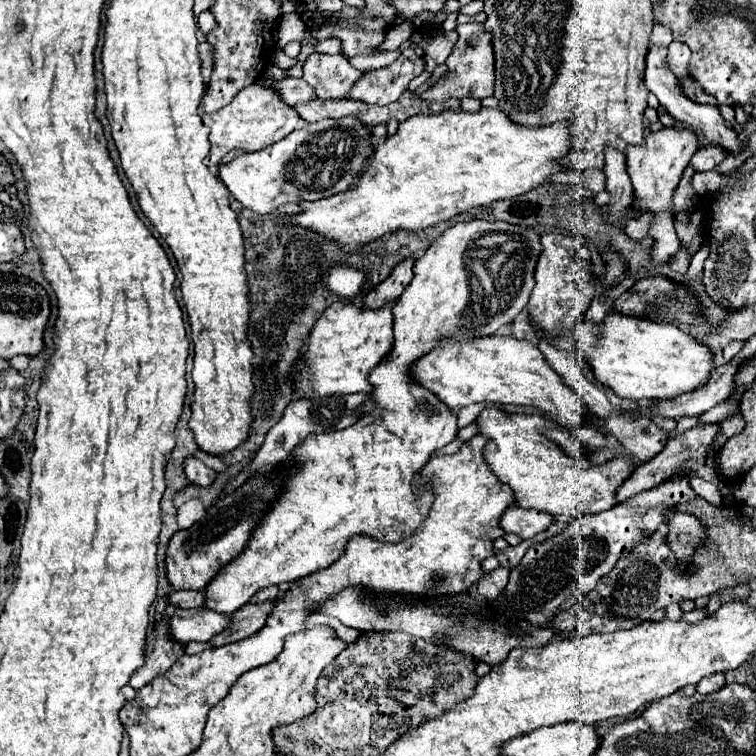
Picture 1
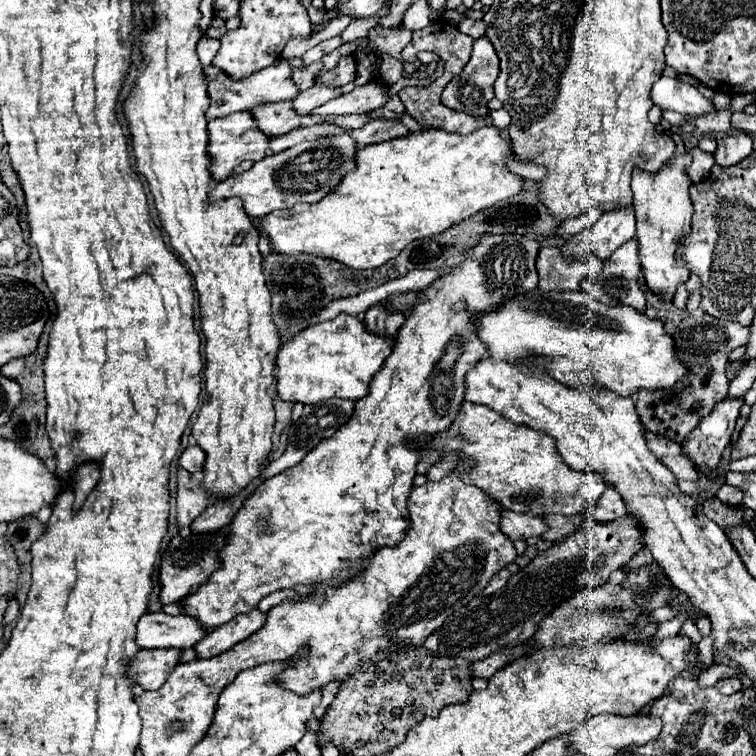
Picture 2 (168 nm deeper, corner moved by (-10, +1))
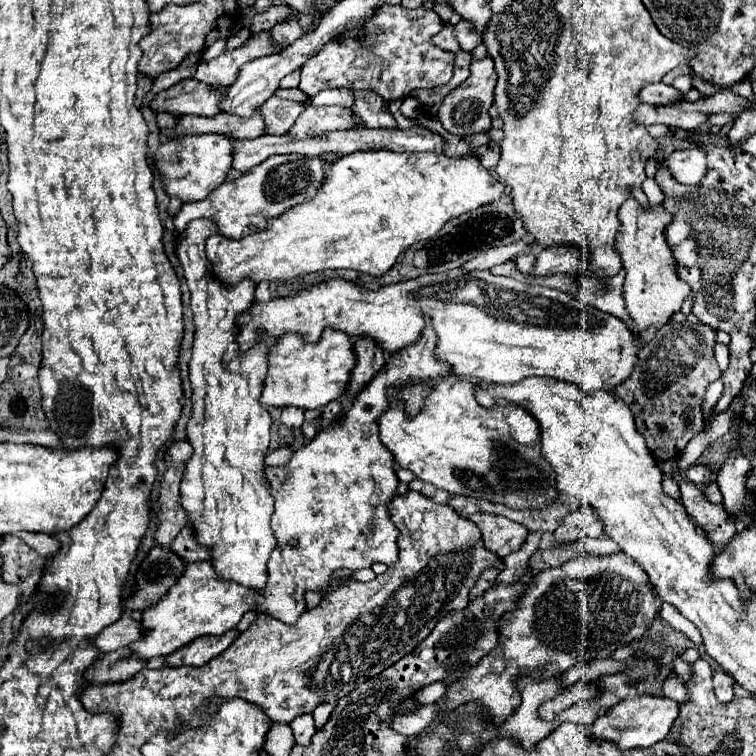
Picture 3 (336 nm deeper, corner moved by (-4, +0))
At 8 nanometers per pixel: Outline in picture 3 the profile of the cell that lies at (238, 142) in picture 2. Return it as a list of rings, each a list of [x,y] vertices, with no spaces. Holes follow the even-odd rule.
[[[190,135],[160,143],[160,147],[152,155],[152,161],[154,167],[160,171],[162,187],[168,193],[168,197],[180,199],[182,203],[206,199],[210,191],[214,191],[220,183],[224,183],[226,173],[232,167],[232,143],[234,141],[226,137],[214,137],[214,135],[202,135],[202,137]]]

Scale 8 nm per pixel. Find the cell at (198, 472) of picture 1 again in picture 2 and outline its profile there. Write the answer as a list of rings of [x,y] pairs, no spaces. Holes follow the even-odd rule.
[[[188,446],[180,456],[180,466],[192,474],[202,474],[204,468],[204,450],[200,446]]]

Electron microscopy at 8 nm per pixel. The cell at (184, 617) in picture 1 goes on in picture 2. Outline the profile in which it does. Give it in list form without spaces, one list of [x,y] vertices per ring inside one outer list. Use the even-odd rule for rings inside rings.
[[[144,614],[138,620],[136,644],[140,648],[194,648],[208,630],[194,618],[186,614],[168,616],[160,614]]]

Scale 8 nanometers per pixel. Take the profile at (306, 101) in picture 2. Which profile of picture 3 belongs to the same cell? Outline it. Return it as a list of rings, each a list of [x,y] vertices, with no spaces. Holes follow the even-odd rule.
[[[270,97],[262,105],[262,119],[268,135],[284,135],[294,125],[298,115],[304,111],[302,103],[286,101],[280,97]]]

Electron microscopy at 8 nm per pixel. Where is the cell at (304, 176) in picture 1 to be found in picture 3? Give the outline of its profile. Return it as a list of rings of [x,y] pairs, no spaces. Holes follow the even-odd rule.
[[[274,155],[274,157],[268,157],[266,161],[256,165],[254,169],[246,171],[240,179],[222,183],[204,201],[184,203],[180,207],[180,211],[174,215],[174,229],[176,229],[176,233],[182,235],[190,221],[194,221],[194,219],[210,219],[218,227],[218,233],[228,237],[228,239],[242,239],[242,237],[246,237],[250,233],[264,231],[264,229],[268,229],[268,221],[270,219],[278,217],[280,213],[284,213],[286,209],[290,209],[290,207],[294,207],[298,203],[314,197],[318,185],[322,185],[322,181],[324,181],[324,167],[326,165],[322,165],[322,161],[318,161],[318,157],[304,157],[304,155]]]

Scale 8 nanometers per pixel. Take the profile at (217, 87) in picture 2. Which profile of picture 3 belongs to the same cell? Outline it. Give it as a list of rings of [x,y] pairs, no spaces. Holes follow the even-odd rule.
[[[182,79],[170,89],[158,93],[150,101],[152,111],[170,111],[178,115],[202,115],[214,117],[218,109],[218,101],[222,99],[226,89],[210,89],[210,85],[202,85],[194,79]]]

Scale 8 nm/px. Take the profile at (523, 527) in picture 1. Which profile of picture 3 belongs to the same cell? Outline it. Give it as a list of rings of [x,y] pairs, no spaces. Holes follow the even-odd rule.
[[[472,513],[472,515],[466,515],[466,519],[478,525],[478,529],[482,531],[484,547],[496,553],[500,559],[518,551],[528,537],[528,529],[524,525],[518,525],[502,515]]]

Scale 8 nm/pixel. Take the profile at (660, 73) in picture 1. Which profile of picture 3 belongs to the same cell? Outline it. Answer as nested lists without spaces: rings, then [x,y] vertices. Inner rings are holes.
[[[654,83],[654,85],[646,85],[640,89],[638,93],[642,103],[650,103],[650,105],[672,105],[672,103],[680,103],[682,93],[678,89],[674,89],[672,85],[666,83]]]

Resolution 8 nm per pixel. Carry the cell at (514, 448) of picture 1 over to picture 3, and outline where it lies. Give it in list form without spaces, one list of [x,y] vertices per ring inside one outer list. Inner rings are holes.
[[[460,377],[434,381],[434,385],[430,387],[432,389],[424,399],[422,411],[414,417],[406,415],[406,409],[398,399],[398,389],[390,387],[390,393],[388,393],[390,405],[378,417],[380,439],[386,445],[386,449],[394,455],[394,461],[400,467],[410,469],[418,479],[434,485],[436,489],[442,489],[454,495],[466,495],[474,499],[502,503],[512,509],[536,509],[558,499],[556,473],[548,465],[548,461],[542,459],[540,455],[538,423],[526,409],[506,399],[498,399],[494,407],[486,409],[476,401],[476,391],[474,391],[476,385],[470,381],[462,381]]]

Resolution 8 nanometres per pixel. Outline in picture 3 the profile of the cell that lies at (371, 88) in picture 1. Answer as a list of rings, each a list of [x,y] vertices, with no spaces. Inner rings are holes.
[[[308,107],[298,121],[292,125],[288,131],[294,139],[304,139],[312,135],[320,135],[326,131],[338,131],[338,129],[348,129],[350,127],[350,117],[352,109],[342,109],[342,107]]]

